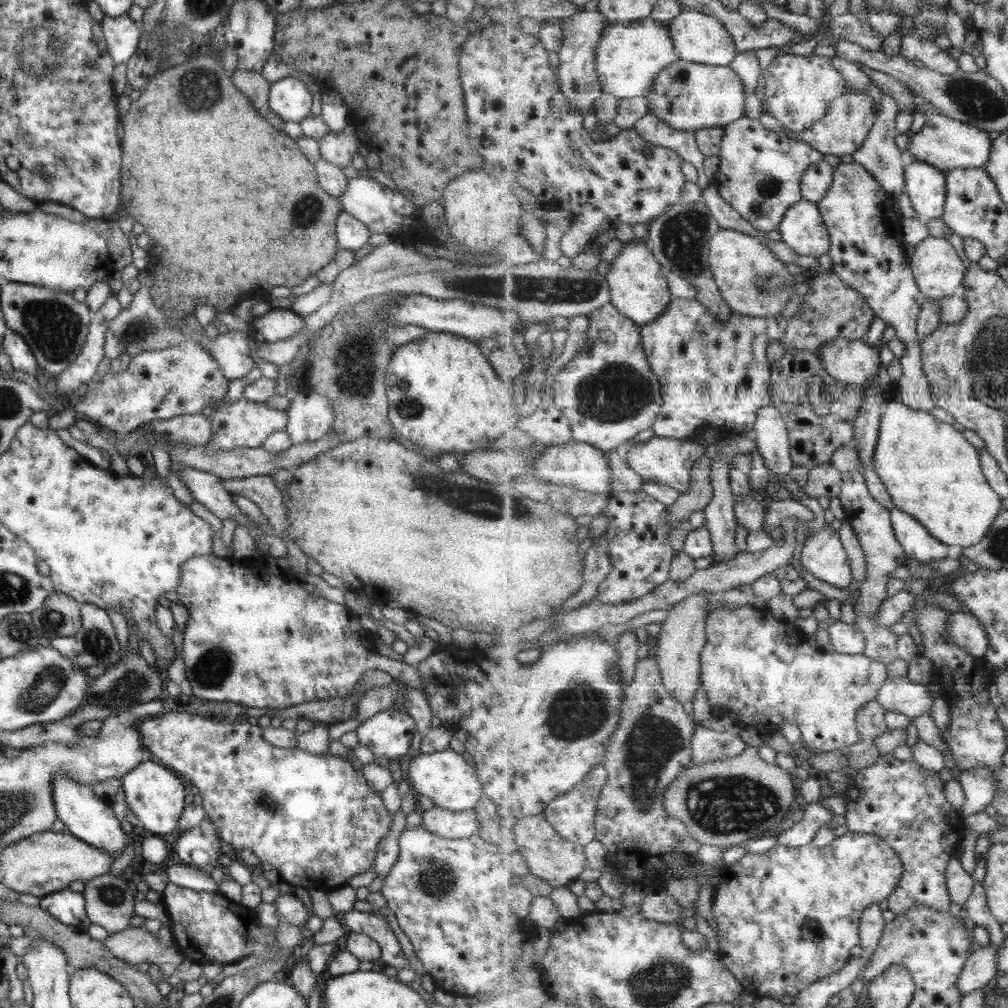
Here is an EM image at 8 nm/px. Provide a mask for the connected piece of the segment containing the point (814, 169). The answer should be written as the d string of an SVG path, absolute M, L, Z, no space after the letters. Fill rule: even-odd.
M824 160L811 165L803 176L801 188L803 199L819 203L829 192L834 179L834 167Z

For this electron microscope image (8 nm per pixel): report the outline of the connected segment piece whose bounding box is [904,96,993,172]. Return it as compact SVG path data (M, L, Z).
M914 96L914 103L924 109L926 123L919 133L914 134L914 136L910 138L910 147L904 151L907 160L926 162L947 172L957 168L981 168L988 164L993 147L993 141L989 140L988 131L977 129L977 127L970 126L968 123L963 123L954 118L949 118L944 114L937 113L935 108L933 108L925 98Z

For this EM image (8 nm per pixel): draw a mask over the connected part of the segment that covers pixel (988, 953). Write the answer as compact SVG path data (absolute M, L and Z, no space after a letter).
M989 941L986 947L977 947L971 952L964 972L956 984L961 997L975 992L985 986L993 985L999 972L997 966L998 947Z

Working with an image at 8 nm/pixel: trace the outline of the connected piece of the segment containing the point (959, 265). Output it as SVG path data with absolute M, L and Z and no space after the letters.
M930 236L921 241L910 256L910 261L912 262L912 269L917 284L920 286L927 300L929 298L942 299L960 294L968 268L963 264L963 260L957 254L957 250L951 246L951 242L946 240L945 237Z

